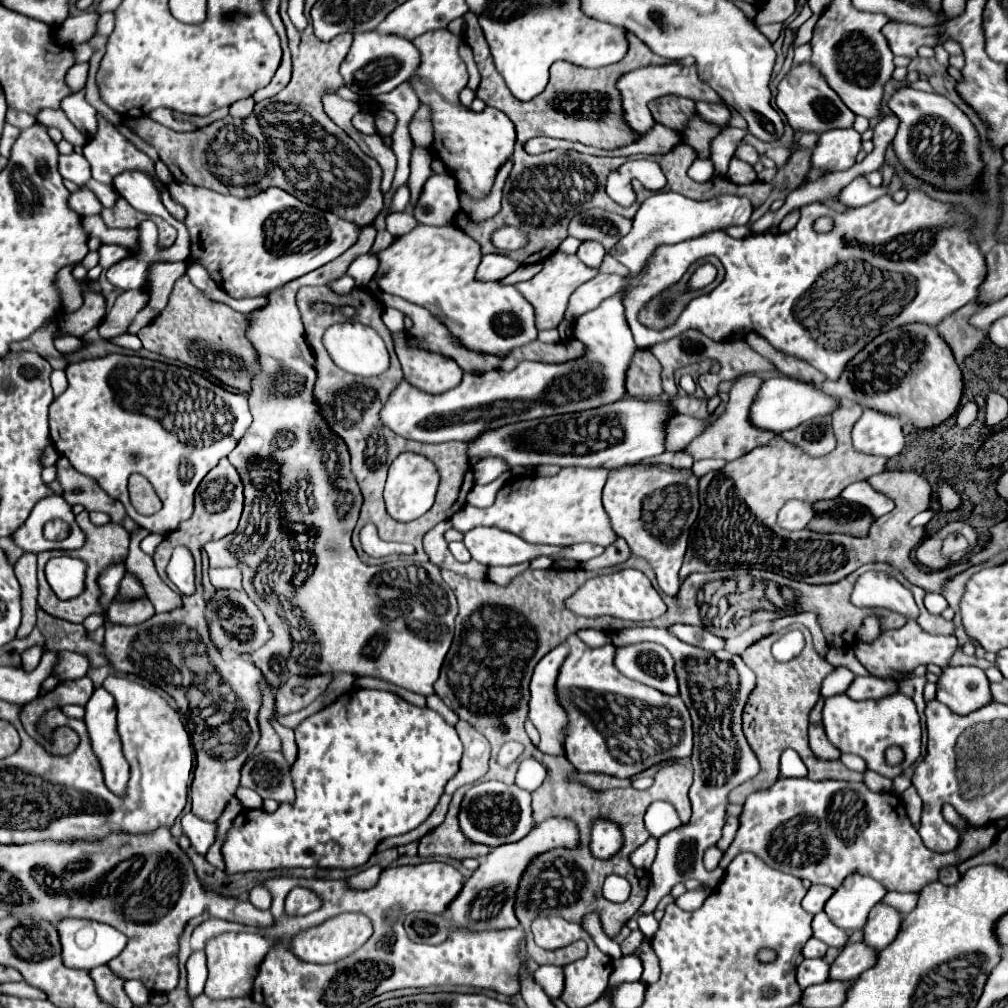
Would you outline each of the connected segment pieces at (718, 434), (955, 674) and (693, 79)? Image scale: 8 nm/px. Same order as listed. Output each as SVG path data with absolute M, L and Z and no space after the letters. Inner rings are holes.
M744 379L744 385L734 387L730 391L730 401L726 405L726 413L712 423L700 437L696 437L686 451L694 457L694 459L708 459L708 457L718 457L724 461L732 461L738 459L742 455L746 455L748 451L762 447L764 443L770 443L772 437L776 437L776 433L770 431L760 431L758 427L752 427L752 423L748 423L748 407L752 405L752 399L756 397L756 391L760 389L764 381L762 379Z
M946 667L938 681L938 701L958 715L968 715L992 703L990 681L980 667Z
M670 63L670 65L648 65L648 67L642 67L642 69L636 69L632 73L626 73L622 75L618 81L616 81L616 89L620 91L620 97L622 97L622 107L624 107L624 121L628 123L628 127L638 133L638 135L646 135L652 125L654 125L654 119L648 117L648 103L656 97L662 97L662 95L670 95L670 93L678 93L682 97L690 97L694 101L710 101L710 103L716 103L720 101L718 93L708 87L708 83L704 83L702 79L698 79L698 71L696 71L696 65L680 65L680 63Z

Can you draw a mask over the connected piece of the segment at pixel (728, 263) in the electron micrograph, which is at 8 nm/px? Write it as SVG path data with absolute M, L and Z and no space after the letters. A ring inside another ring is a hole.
M915 189L908 193L902 203L894 203L892 197L880 197L864 207L846 209L844 213L830 207L814 207L810 203L808 207L802 207L800 213L802 217L798 225L788 233L758 233L744 239L732 239L722 231L710 231L708 235L686 239L684 243L656 247L652 259L648 259L648 267L644 267L644 271L636 279L620 279L618 275L600 273L592 281L580 285L570 297L566 319L578 319L580 315L596 309L604 299L620 293L624 299L624 315L628 327L640 349L648 349L654 343L678 337L688 329L696 329L716 343L728 341L730 337L734 337L734 333L758 333L768 339L778 351L808 361L830 381L836 381L842 375L844 365L848 365L848 361L880 333L916 321L936 327L944 317L978 299L978 289L984 283L986 275L986 259L980 251L980 245L972 239L972 215L958 209L956 205L936 201ZM822 215L834 219L834 229L830 233L818 235L816 231L812 231L812 223ZM706 255L718 257L726 271L724 281L708 295L690 301L690 305L682 311L672 327L654 331L640 325L638 311L654 295L678 283L686 269Z

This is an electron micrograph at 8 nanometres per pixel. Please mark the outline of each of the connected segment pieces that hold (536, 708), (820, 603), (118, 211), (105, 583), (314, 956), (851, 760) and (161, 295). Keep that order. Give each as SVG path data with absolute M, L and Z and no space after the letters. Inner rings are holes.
M562 643L556 649L552 649L546 657L540 659L540 663L534 669L532 681L530 681L530 721L534 723L534 727L540 733L540 745L538 749L546 755L564 755L564 729L568 725L568 715L564 713L564 709L560 707L558 701L558 693L556 693L556 673L560 671L564 659L568 655L568 645Z
M864 565L864 567L860 567L858 571L854 571L852 575L848 575L846 579L842 579L838 583L832 583L832 585L812 585L810 587L810 603L808 603L806 611L814 611L820 617L820 621L824 621L824 635L826 635L826 641L830 643L830 647L854 647L856 631L862 625L864 617L868 617L868 615L880 615L884 629L898 629L898 627L902 627L906 623L906 617L900 615L900 613L888 613L888 609L876 609L876 607L862 609L862 607L852 605L850 595L852 595L854 583L858 581L858 577L862 573L866 573L870 569L874 569L874 567L872 565Z
M120 197L112 209L102 209L102 219L106 227L112 229L136 229L144 219L150 219L150 215L136 211L126 199Z
M117 563L110 565L102 575L100 575L100 589L102 589L102 599L100 603L110 603L114 599L114 595L120 589L120 581L125 573L125 563Z
M344 913L344 915L336 915L336 917L332 917L332 919L328 919L328 921L320 923L320 925L314 925L314 927L298 933L296 937L292 937L288 949L302 961L332 963L332 961L338 961L338 959L354 953L356 949L360 949L368 941L368 937L372 933L372 923L366 915Z
M846 753L846 755L842 755L840 759L842 759L842 763L844 763L848 769L854 769L854 771L860 771L860 773L864 773L864 771L868 769L868 767L864 765L864 761L862 761L860 757L856 757L856 755Z
M156 261L150 265L150 269L148 269L148 285L150 285L148 297L150 297L150 301L134 317L134 321L128 327L128 333L138 333L144 325L148 325L152 319L156 319L156 315L160 315L160 311L168 303L168 295L172 291L174 281L178 277L182 277L184 273L186 273L186 263Z

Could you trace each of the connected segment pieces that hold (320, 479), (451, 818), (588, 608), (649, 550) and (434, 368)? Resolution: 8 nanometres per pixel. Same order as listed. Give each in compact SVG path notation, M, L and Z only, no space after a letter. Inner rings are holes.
M373 225L362 227L358 242L350 247L346 253L334 259L332 263L324 265L326 269L320 267L320 269L316 269L316 271L312 271L312 273L308 273L308 275L302 275L300 279L296 279L296 281L292 281L292 283L286 283L284 287L272 291L272 295L268 295L268 297L270 297L270 305L264 307L264 309L260 309L260 311L254 311L252 317L250 317L248 339L254 343L256 351L258 351L258 355L260 355L262 373L258 373L258 375L252 379L252 393L250 393L250 397L248 397L248 403L250 403L250 411L252 411L254 421L252 421L252 425L248 427L248 431L244 433L244 437L240 439L240 443L238 443L240 449L236 447L236 449L232 451L232 453L234 453L234 459L232 459L232 453L230 453L228 457L230 457L230 461L232 461L236 467L238 467L238 459L240 459L238 471L240 471L242 483L244 483L244 493L256 493L256 499L262 499L262 503L266 505L268 527L266 527L264 539L260 541L260 545L258 545L256 551L252 551L252 553L240 553L240 551L230 553L228 547L230 547L234 535L206 543L206 545L204 545L204 551L206 551L208 557L210 557L210 567L230 567L230 565L242 567L242 573L244 573L244 591L246 591L248 597L262 609L262 613L264 613L264 617L266 617L266 621L268 621L268 625L270 625L270 629L272 629L272 633L274 633L272 639L270 639L262 649L258 649L258 651L252 653L254 665L264 673L268 685L272 685L274 689L280 687L280 683L284 683L284 681L288 679L288 675L320 675L320 673L340 675L340 673L348 673L348 675L380 677L380 679L386 679L386 681L390 681L390 683L396 683L396 685L400 685L400 687L404 687L404 689L408 689L408 691L422 693L422 695L430 695L432 685L434 685L436 679L438 679L442 661L444 661L444 657L446 657L446 653L448 653L448 649L450 649L450 645L452 645L454 619L456 619L456 613L458 613L458 609L456 609L456 597L454 597L452 589L444 583L440 571L442 571L442 569L452 569L452 571L458 571L458 573L462 573L462 575L474 575L474 577L478 575L478 573L476 573L476 567L478 567L478 565L476 565L474 561L462 565L462 563L458 563L458 561L452 557L452 553L450 553L450 549L448 549L448 541L444 539L444 533L452 527L452 523L448 520L438 523L436 527L432 527L432 531L428 531L426 537L424 537L424 549L426 549L426 553L430 555L430 561L428 561L428 563L414 563L412 559L398 559L398 561L384 563L382 567L368 567L368 565L364 565L364 563L360 561L360 557L356 555L356 551L354 551L354 547L352 547L352 543L350 543L350 537L352 537L352 531L354 531L354 525L356 525L356 521L358 521L360 507L362 507L362 493L360 493L360 487L358 487L358 483L356 483L352 471L350 471L350 455L348 455L346 443L340 439L340 435L336 435L336 433L332 431L332 427L324 427L326 423L324 423L324 419L322 419L322 415L320 415L320 407L318 407L316 399L312 399L312 387L314 387L314 383L316 383L316 369L314 369L316 359L314 359L312 349L308 347L308 343L306 343L306 339L304 339L304 323L302 323L302 317L300 317L300 311L298 311L298 305L296 305L296 293L298 293L298 289L300 289L302 285L328 285L330 281L334 281L342 277L342 275L345 275L354 257L370 252L376 235L377 230ZM308 561L314 561L312 575L308 575Z
M461 787L453 794L446 814L446 821L420 839L420 847L418 847L420 857L442 855L442 857L452 857L452 859L461 861L466 857L479 858L490 853L490 847L480 845L480 843L472 843L460 831L458 813L467 790L468 788Z
M620 569L606 575L598 575L588 579L568 601L568 609L584 617L598 617L598 615L612 615L626 621L650 621L666 613L666 603L662 601L660 593L654 589L648 577L644 577L638 569Z
M624 465L610 471L604 487L604 509L612 521L612 529L628 541L632 555L650 561L660 589L672 597L680 589L678 571L698 507L698 477L692 469L670 469L666 465Z
M406 331L392 333L398 359L404 369L406 381L428 393L443 393L456 387L464 371L454 363L454 359L444 359L432 351L422 351L420 347L408 347Z

